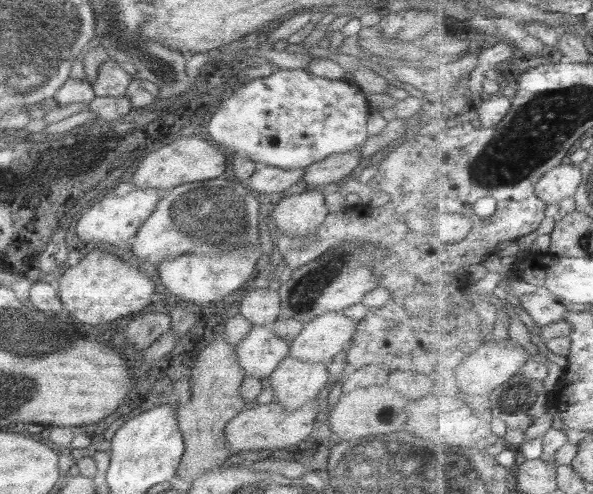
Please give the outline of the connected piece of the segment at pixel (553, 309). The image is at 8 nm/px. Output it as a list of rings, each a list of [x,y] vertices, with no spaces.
[[[546,292],[522,294],[520,296],[520,301],[523,309],[533,318],[533,322],[539,327],[552,325],[552,323],[556,323],[557,321],[564,319],[564,314],[568,312],[565,303],[555,299],[552,295],[549,295]]]

